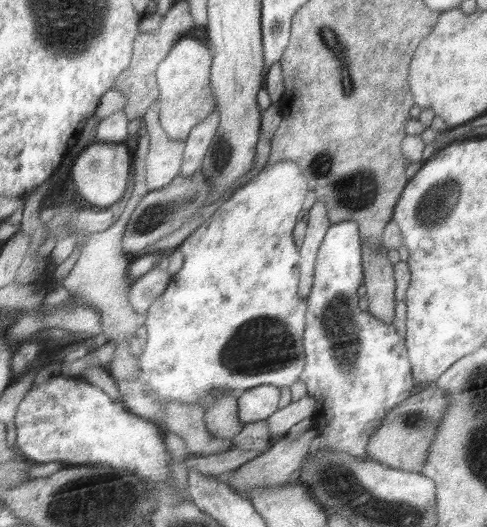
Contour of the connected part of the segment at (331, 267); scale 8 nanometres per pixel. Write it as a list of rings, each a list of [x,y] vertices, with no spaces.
[[[342,221],[340,223],[333,223],[329,229],[327,238],[323,243],[320,257],[317,265],[317,277],[315,280],[315,286],[313,293],[308,299],[308,305],[310,305],[310,311],[308,312],[309,324],[308,330],[306,330],[306,351],[308,351],[308,365],[306,371],[302,374],[302,381],[307,384],[310,395],[313,395],[318,400],[319,410],[315,415],[315,419],[320,421],[322,433],[320,433],[320,439],[317,439],[316,445],[318,448],[326,450],[336,450],[342,452],[348,452],[360,460],[372,460],[372,455],[368,451],[368,444],[370,444],[370,438],[372,434],[382,426],[384,418],[392,412],[392,410],[398,408],[400,404],[403,404],[412,395],[410,391],[414,389],[414,375],[410,373],[410,359],[408,349],[406,349],[406,335],[402,337],[402,333],[398,333],[396,325],[388,325],[386,321],[378,319],[376,315],[367,313],[361,306],[360,289],[366,284],[366,268],[365,268],[365,253],[363,245],[363,237],[361,231],[361,225],[358,221]]]

